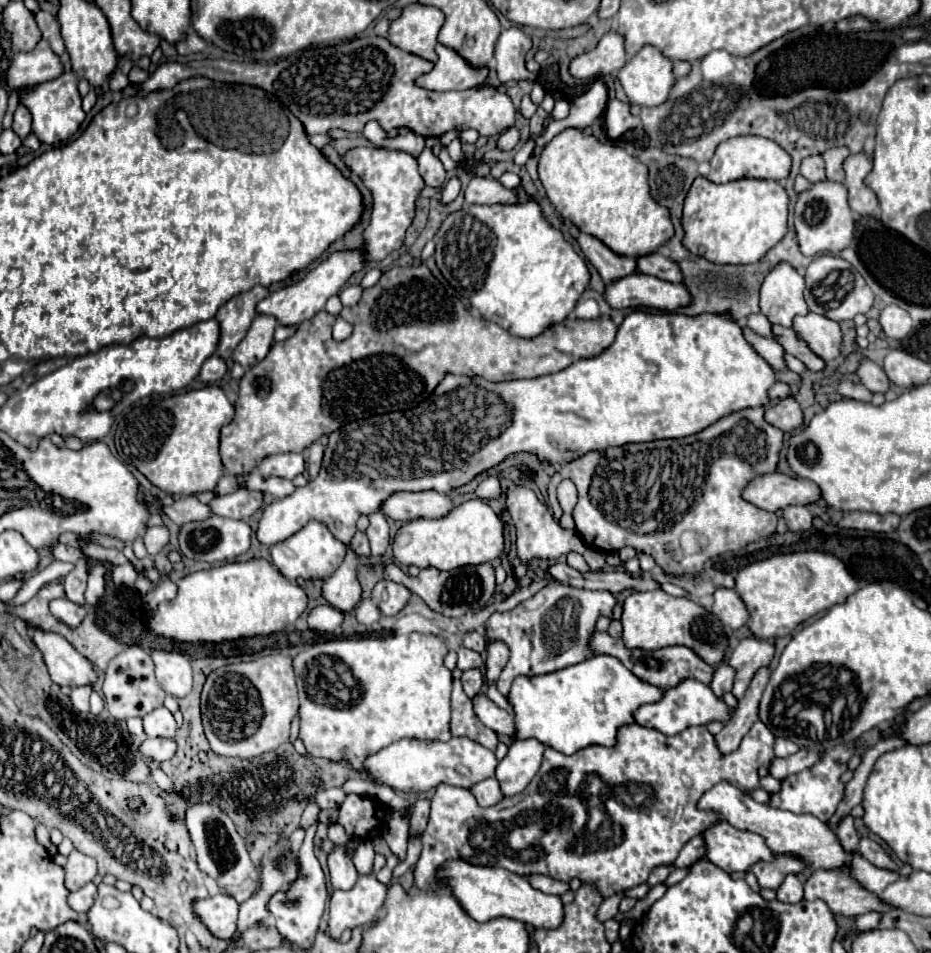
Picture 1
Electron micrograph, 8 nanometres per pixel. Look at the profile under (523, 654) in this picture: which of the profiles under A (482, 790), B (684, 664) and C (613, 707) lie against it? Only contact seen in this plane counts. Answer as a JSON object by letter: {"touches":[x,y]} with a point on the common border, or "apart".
{"A":"apart","B":{"touches":[591,642]},"C":{"touches":[548,672]}}

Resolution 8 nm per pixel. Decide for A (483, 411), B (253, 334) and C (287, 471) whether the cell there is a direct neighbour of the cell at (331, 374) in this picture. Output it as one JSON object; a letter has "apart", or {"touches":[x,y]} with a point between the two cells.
{"A":{"touches":[512,379]},"B":{"touches":[262,359]},"C":{"touches":[275,454]}}

